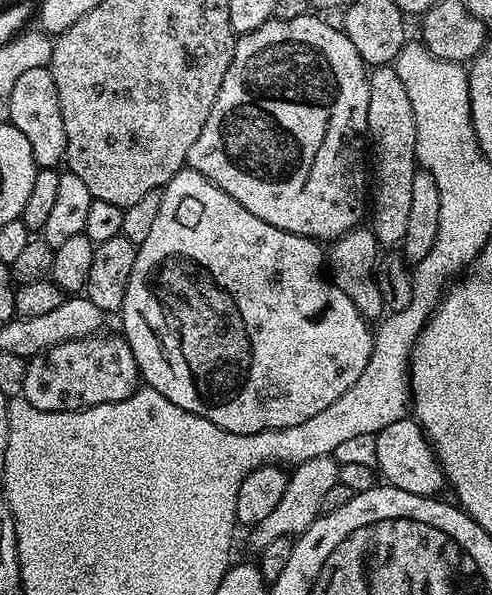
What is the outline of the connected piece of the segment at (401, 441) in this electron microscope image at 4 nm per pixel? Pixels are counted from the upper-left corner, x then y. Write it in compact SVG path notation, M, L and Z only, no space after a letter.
M403 418L384 426L372 440L374 443L374 460L377 471L387 485L400 490L408 490L408 494L437 497L443 487L447 487L446 471L434 453L434 445L426 439L425 432L413 418Z

